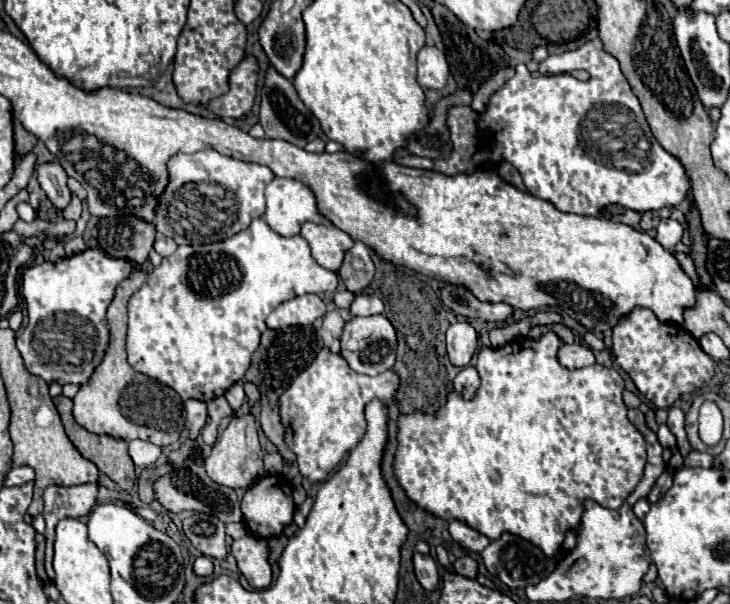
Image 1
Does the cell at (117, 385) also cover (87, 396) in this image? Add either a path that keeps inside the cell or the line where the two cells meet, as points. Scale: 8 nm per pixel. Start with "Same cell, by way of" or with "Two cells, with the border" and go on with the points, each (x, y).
Same cell, by way of (105, 402)

